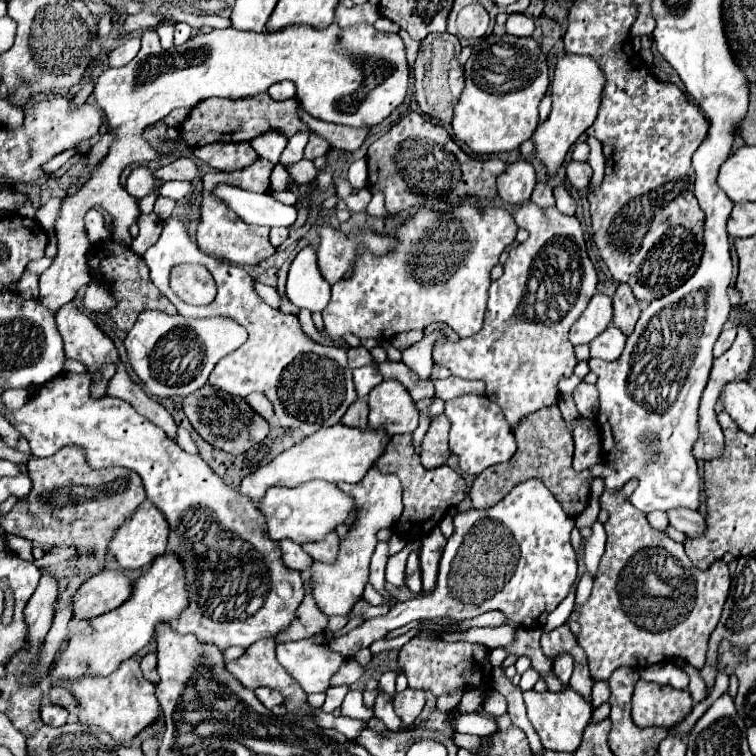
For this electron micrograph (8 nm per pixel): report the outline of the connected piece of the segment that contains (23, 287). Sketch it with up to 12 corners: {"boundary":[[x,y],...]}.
{"boundary":[[25,272],[19,292],[25,298],[39,296],[39,276]]}

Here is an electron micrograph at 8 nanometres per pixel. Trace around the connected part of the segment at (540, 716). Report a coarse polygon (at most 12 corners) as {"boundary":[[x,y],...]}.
{"boundary":[[575,690],[523,692],[543,746],[575,752],[591,718]]}

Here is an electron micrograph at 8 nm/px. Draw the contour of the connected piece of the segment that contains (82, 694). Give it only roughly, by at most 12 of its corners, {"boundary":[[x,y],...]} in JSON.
{"boundary":[[139,660],[71,686],[79,722],[129,742],[159,714]]}

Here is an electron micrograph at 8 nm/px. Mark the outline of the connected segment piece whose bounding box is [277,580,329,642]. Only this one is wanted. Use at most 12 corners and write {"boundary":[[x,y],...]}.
{"boundary":[[309,580],[305,598],[291,626],[277,640],[291,642],[315,636],[329,618],[317,610]]}

